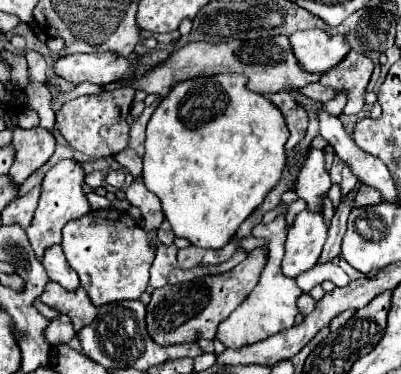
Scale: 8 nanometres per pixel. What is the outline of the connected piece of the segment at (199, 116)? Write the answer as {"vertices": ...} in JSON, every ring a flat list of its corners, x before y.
{"vertices":[[215,74,215,76,205,76,205,78,189,78,183,80,181,84,177,84,177,88,173,88,155,108,149,124,147,124,147,138,145,138,145,156,143,156,143,182,147,186,147,190,151,190,163,204,163,214,165,220,171,224,175,236,179,238,187,238,193,246,199,248,221,248,225,246,237,232,239,224,263,202,265,194,279,182,283,166,285,166,285,142,289,138,285,120,279,112,277,106,271,104,271,100,267,100,265,96,251,92,247,88,247,76,241,74]]}

